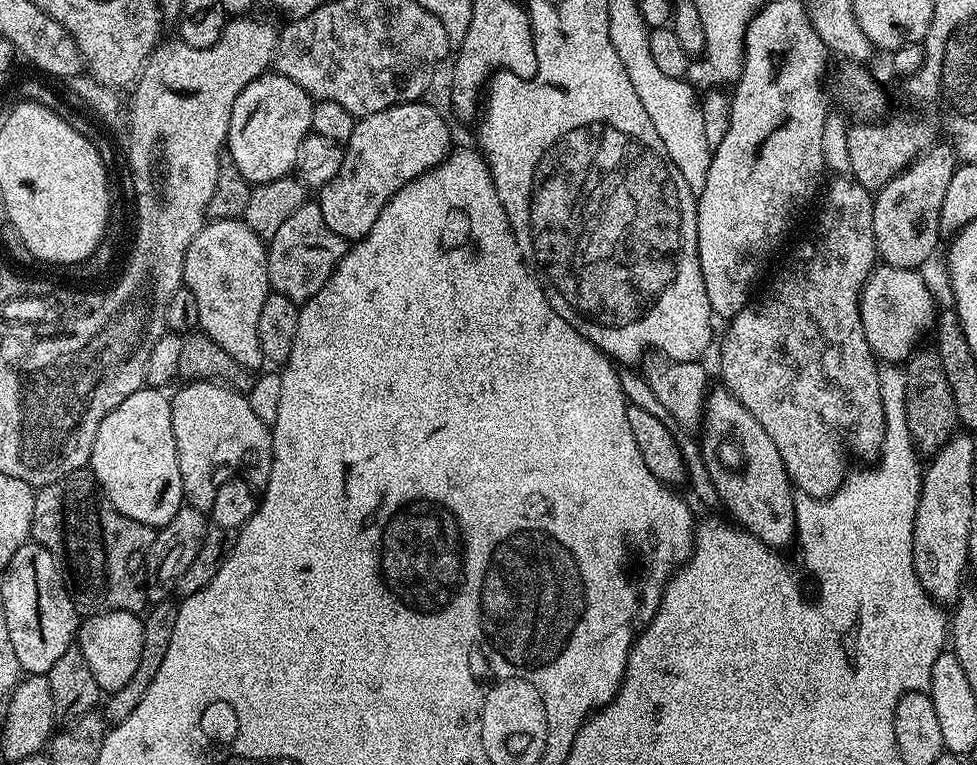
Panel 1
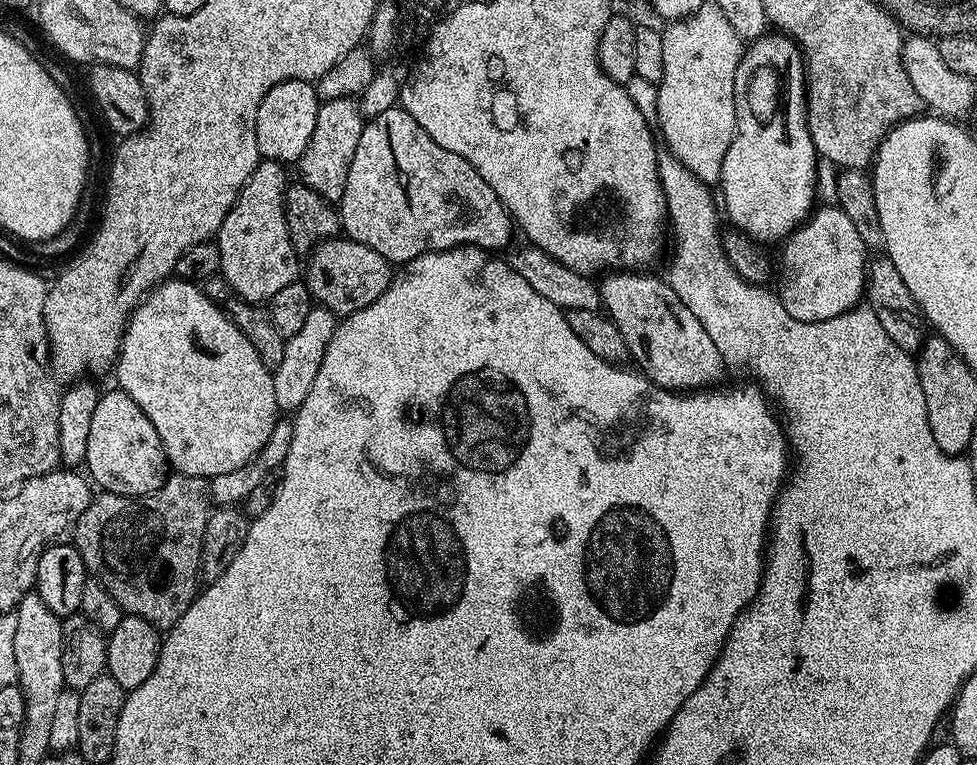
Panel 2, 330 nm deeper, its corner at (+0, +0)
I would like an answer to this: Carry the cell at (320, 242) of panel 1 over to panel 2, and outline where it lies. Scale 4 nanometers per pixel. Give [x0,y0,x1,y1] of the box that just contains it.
[306,238,394,318]

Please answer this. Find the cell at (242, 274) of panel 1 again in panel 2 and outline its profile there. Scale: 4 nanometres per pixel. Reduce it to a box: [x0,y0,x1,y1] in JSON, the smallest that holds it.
[214,159,302,305]

